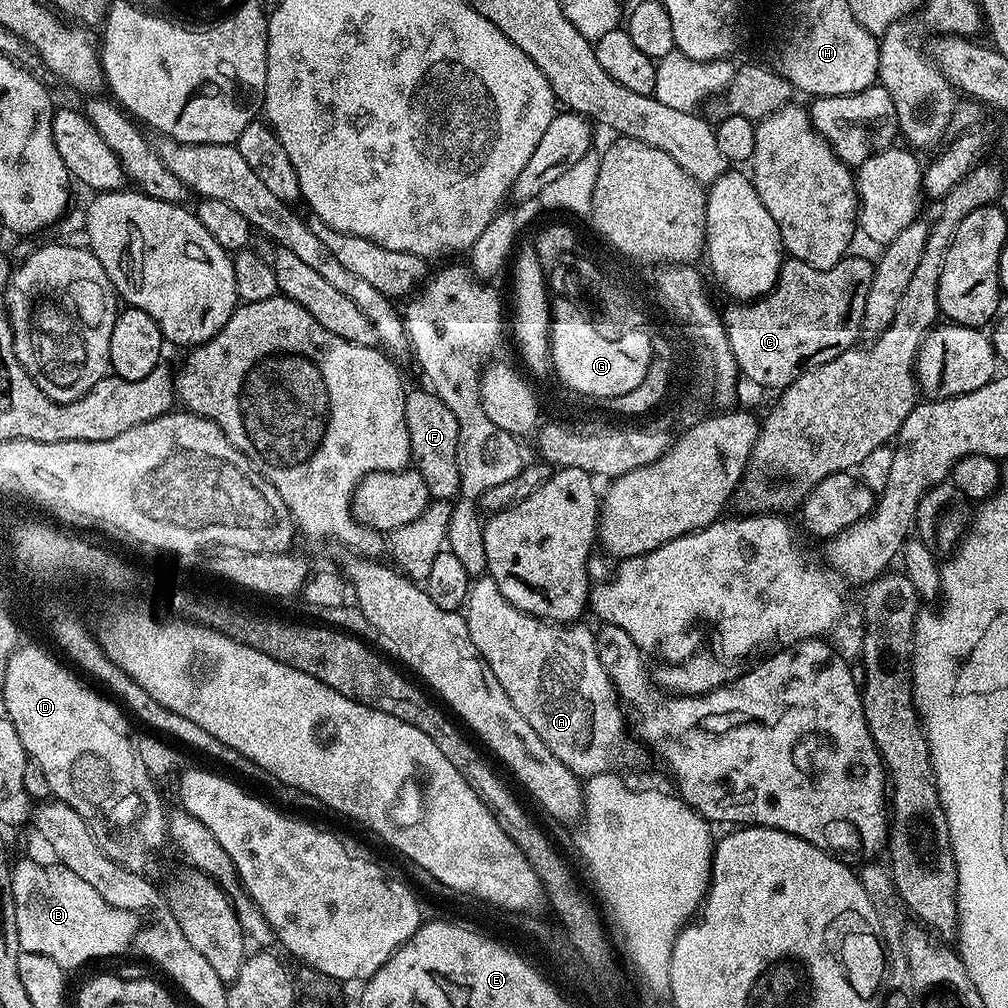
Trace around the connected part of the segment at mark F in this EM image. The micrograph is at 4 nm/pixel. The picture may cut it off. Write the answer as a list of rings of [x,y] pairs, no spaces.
[[[412,389],[405,395],[407,433],[410,434],[412,457],[417,469],[427,484],[429,495],[435,500],[451,501],[460,492],[460,471],[458,470],[457,418],[445,406],[436,393],[426,389]]]

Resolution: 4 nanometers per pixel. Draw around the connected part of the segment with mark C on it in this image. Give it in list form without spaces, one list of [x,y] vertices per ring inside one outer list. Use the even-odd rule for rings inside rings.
[[[849,254],[844,259],[838,261],[834,266],[829,268],[815,268],[801,260],[791,258],[785,259],[784,264],[780,268],[780,276],[774,285],[765,296],[759,296],[757,300],[747,302],[732,302],[729,303],[728,309],[723,309],[724,327],[728,329],[728,338],[732,341],[732,350],[736,353],[736,359],[739,367],[742,369],[742,376],[748,380],[753,380],[760,388],[776,388],[775,390],[783,390],[791,386],[810,368],[817,368],[826,362],[834,362],[834,358],[838,358],[838,354],[846,354],[846,350],[857,347],[859,336],[862,336],[862,325],[864,322],[864,311],[866,310],[866,298],[870,290],[870,282],[874,278],[875,263],[870,259],[867,260],[864,256],[855,256]]]

